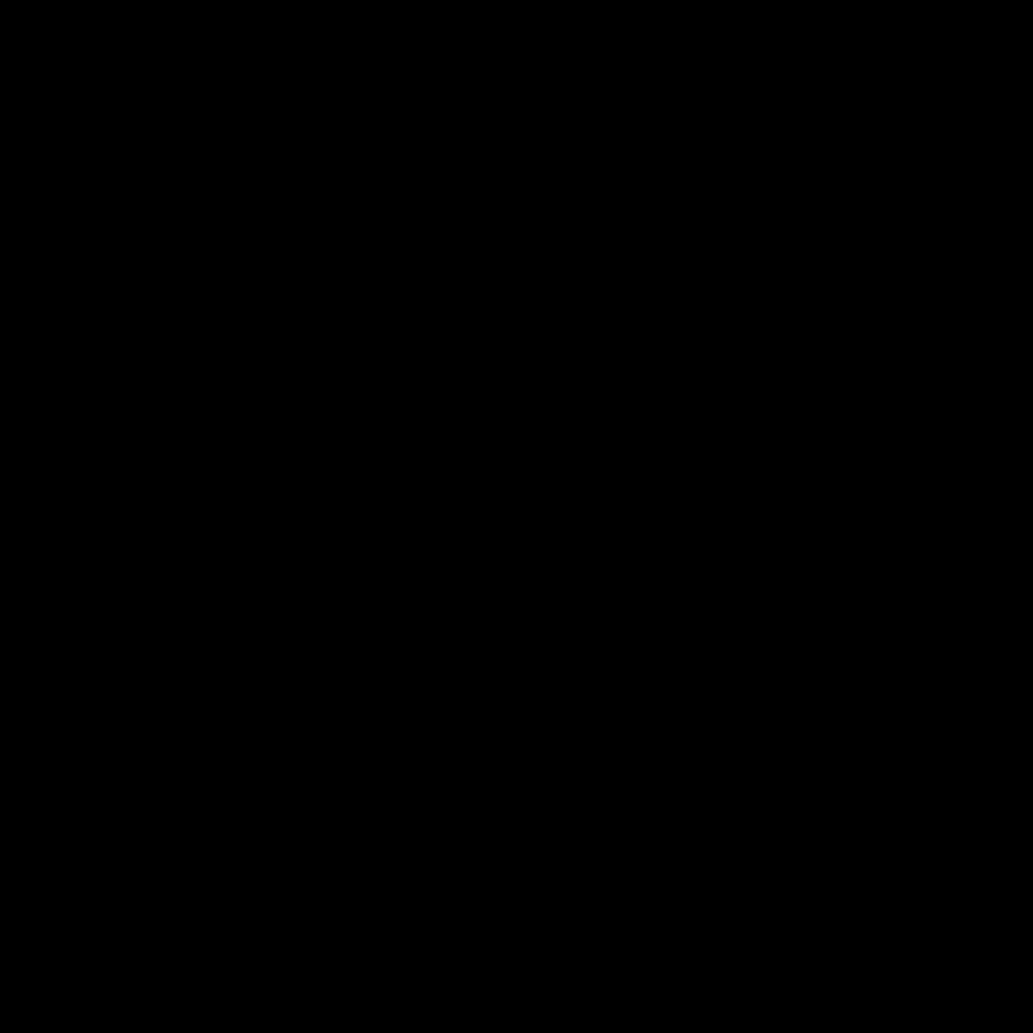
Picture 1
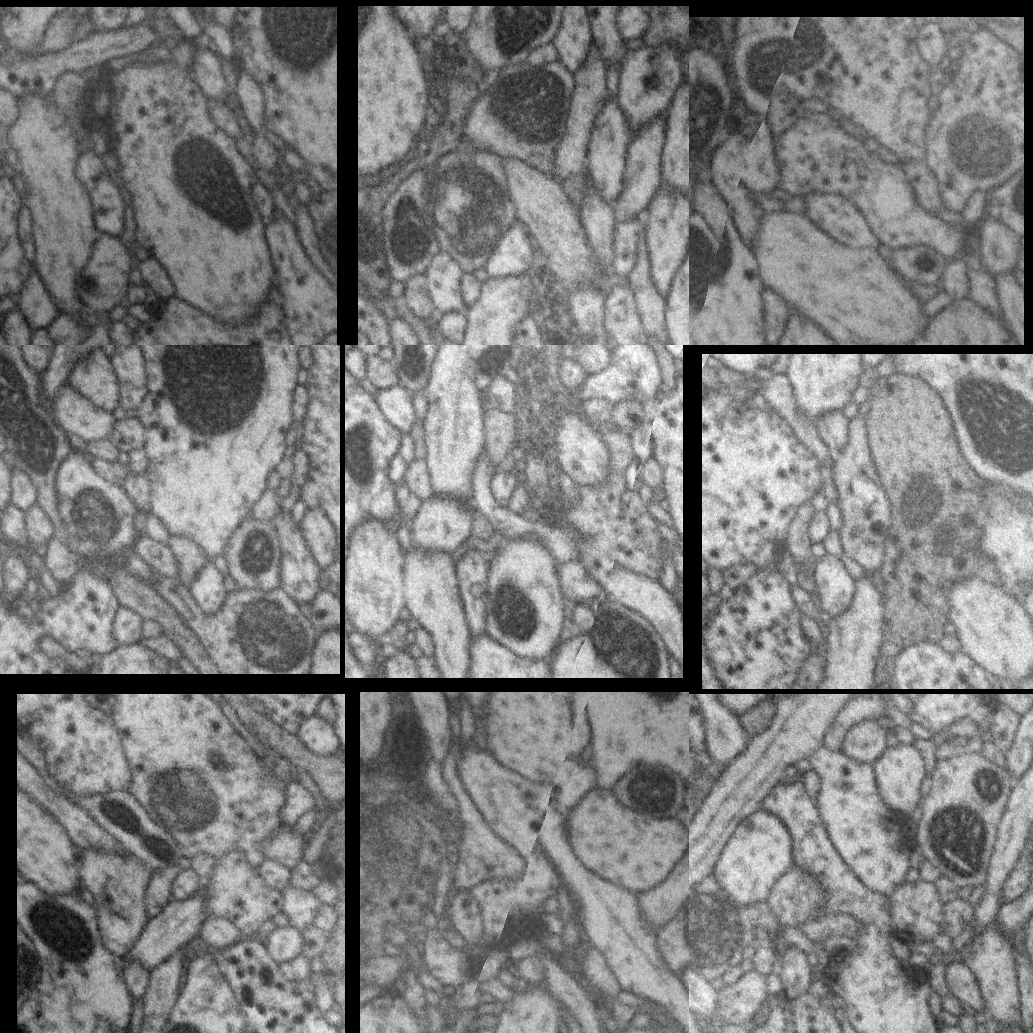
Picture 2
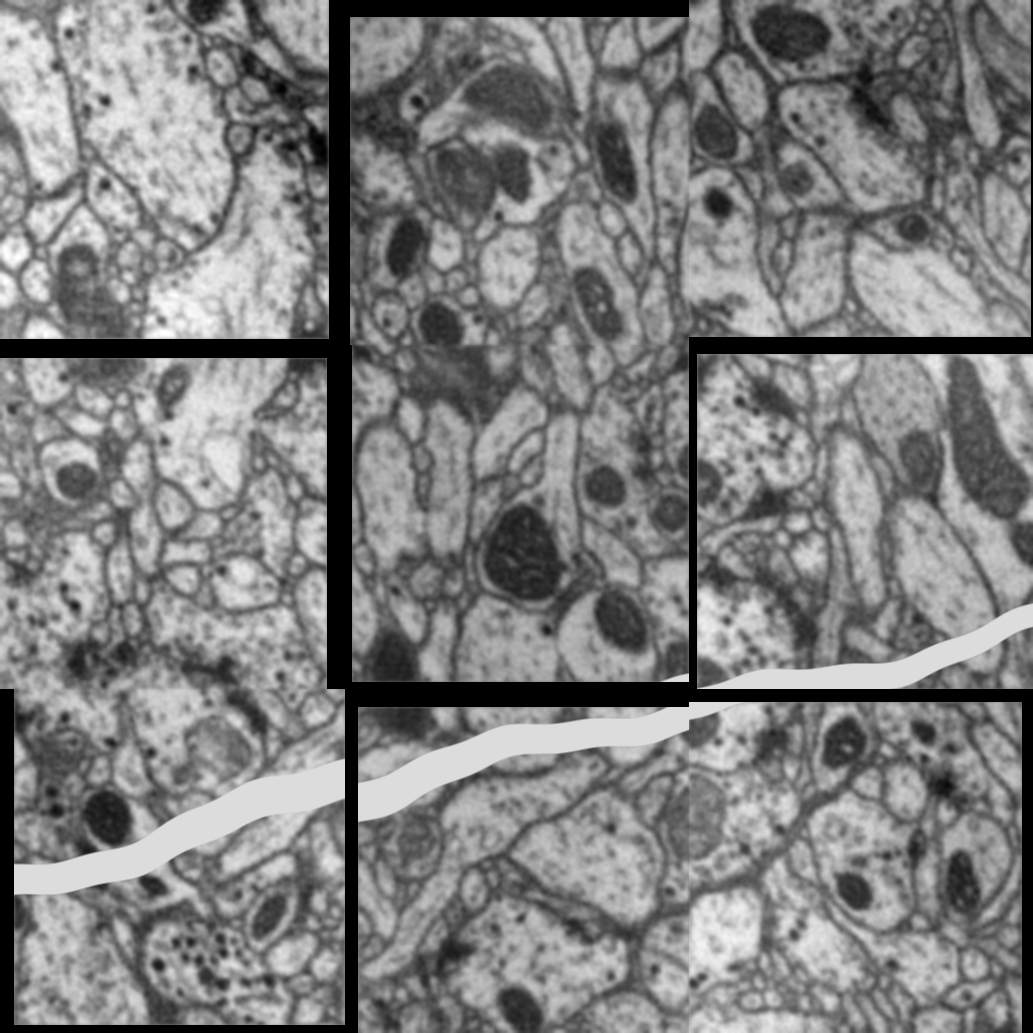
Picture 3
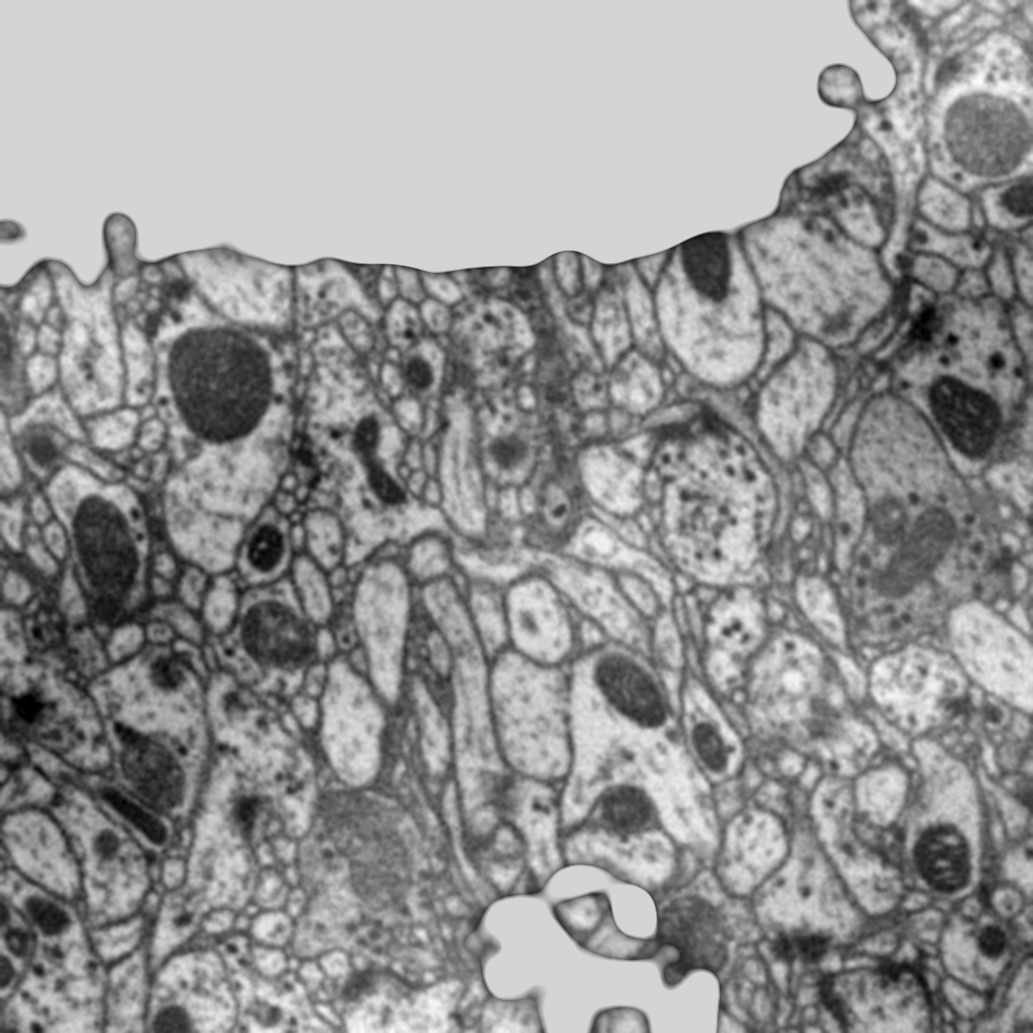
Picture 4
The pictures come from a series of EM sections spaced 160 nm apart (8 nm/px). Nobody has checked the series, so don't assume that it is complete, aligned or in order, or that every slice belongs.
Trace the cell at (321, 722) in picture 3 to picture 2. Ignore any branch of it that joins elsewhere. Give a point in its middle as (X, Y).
(319, 736)

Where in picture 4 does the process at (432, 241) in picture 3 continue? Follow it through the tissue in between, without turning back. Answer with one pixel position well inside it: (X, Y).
(437, 283)

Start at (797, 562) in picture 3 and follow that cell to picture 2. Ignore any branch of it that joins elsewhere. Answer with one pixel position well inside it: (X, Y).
(834, 585)

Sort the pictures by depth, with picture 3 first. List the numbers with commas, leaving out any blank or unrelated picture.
3, 2, 4

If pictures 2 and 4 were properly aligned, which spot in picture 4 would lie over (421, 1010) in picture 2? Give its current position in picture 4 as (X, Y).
(410, 994)

